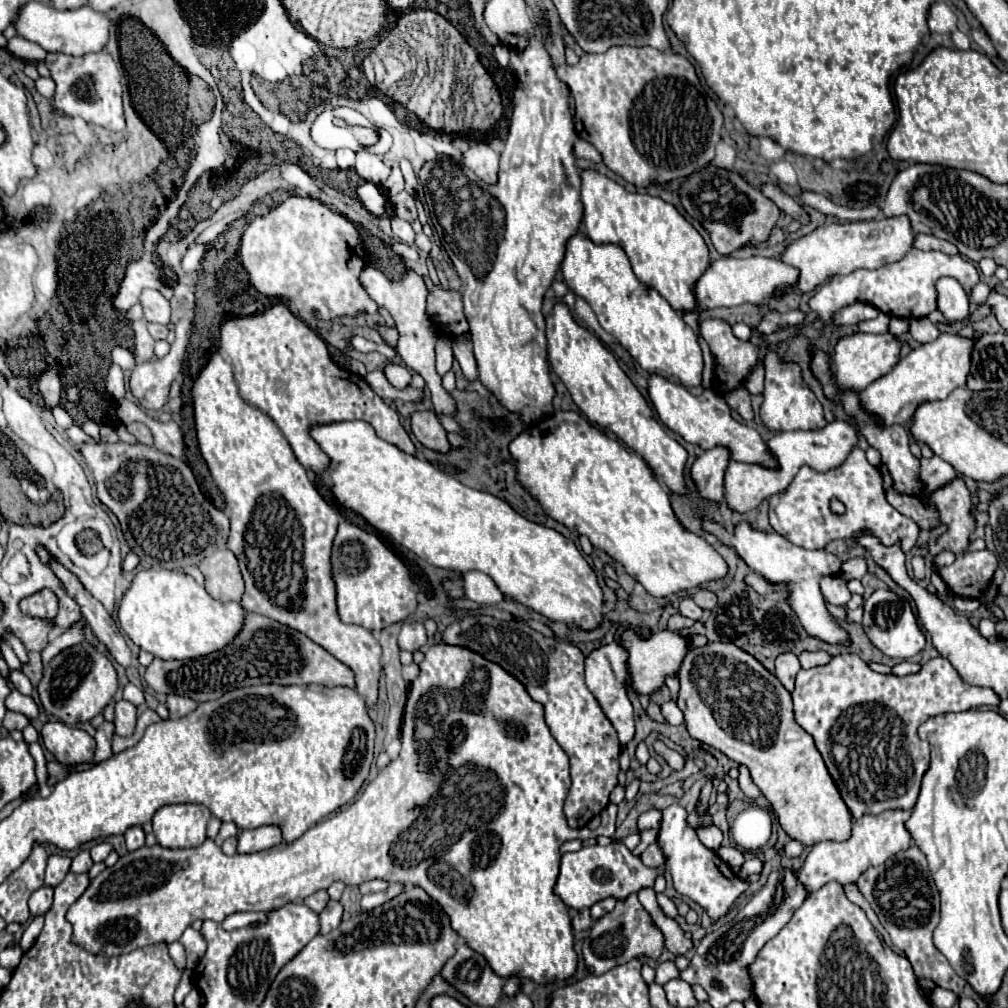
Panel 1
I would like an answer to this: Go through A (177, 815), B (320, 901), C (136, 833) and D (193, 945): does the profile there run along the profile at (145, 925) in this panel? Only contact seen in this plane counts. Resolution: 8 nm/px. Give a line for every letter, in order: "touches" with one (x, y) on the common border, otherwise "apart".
A: touches (181, 847)
B: touches (310, 895)
C: touches (136, 849)
D: touches (183, 931)

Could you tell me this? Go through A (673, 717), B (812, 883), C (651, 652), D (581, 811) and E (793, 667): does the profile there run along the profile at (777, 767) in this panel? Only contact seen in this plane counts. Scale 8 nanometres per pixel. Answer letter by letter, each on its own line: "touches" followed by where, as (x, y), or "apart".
A: touches (680, 711)
B: touches (837, 841)
C: touches (682, 661)
D: apart
E: touches (782, 683)

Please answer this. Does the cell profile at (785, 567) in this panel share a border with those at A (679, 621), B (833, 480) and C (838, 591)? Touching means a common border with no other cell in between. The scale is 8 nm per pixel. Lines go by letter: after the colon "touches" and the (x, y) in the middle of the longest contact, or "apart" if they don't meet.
A: apart
B: touches (794, 543)
C: touches (819, 586)

